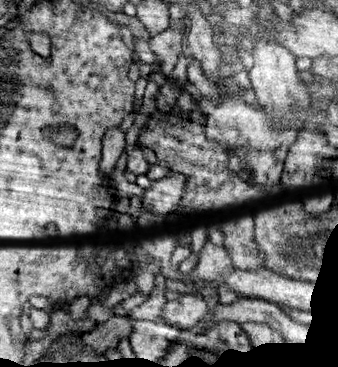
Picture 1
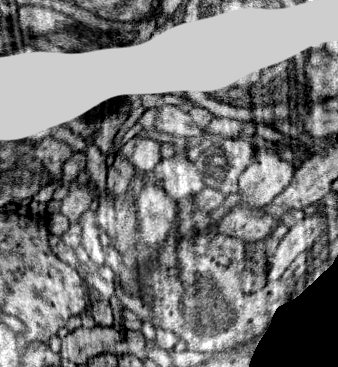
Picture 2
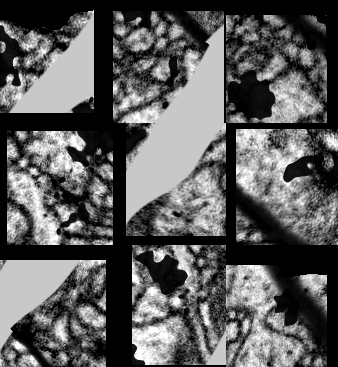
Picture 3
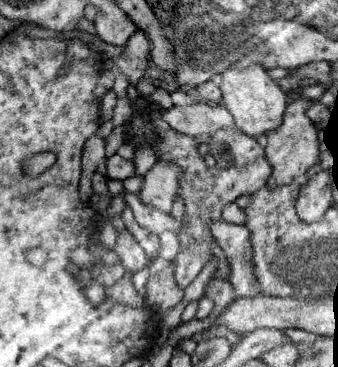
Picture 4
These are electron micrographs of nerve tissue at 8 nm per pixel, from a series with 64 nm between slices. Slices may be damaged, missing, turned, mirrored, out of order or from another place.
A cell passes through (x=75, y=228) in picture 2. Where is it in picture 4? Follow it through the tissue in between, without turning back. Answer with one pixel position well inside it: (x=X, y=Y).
(x=123, y=293)

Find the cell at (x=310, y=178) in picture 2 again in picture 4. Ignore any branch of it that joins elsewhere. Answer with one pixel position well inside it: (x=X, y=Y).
(x=292, y=150)

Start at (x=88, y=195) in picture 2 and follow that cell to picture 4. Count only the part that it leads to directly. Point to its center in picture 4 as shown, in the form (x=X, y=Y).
(x=133, y=257)

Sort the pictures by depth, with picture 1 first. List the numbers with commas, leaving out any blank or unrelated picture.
1, 4, 3, 2

